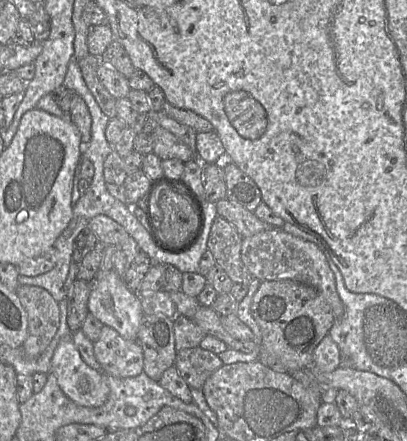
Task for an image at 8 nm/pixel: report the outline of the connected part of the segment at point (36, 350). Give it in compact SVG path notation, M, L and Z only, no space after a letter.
M20 285L16 292L28 319L23 352L28 359L36 359L46 350L59 328L59 304L46 289L39 286Z

